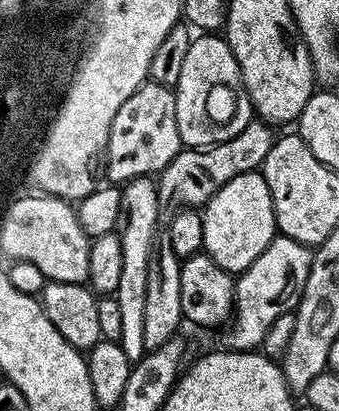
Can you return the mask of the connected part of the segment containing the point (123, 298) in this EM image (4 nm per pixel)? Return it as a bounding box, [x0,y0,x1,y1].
[116,177,158,361]

